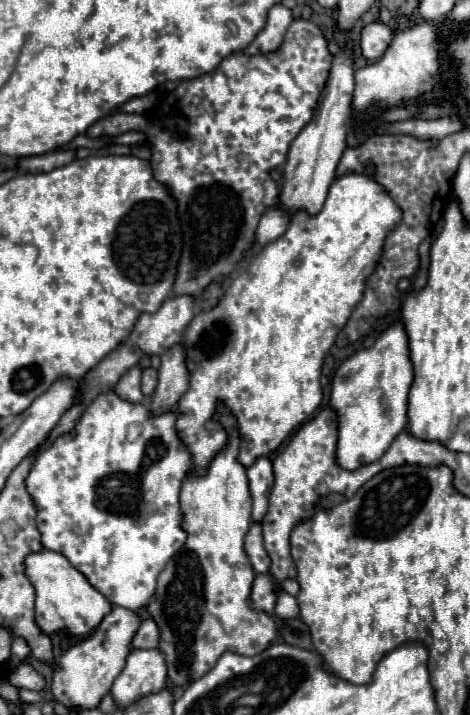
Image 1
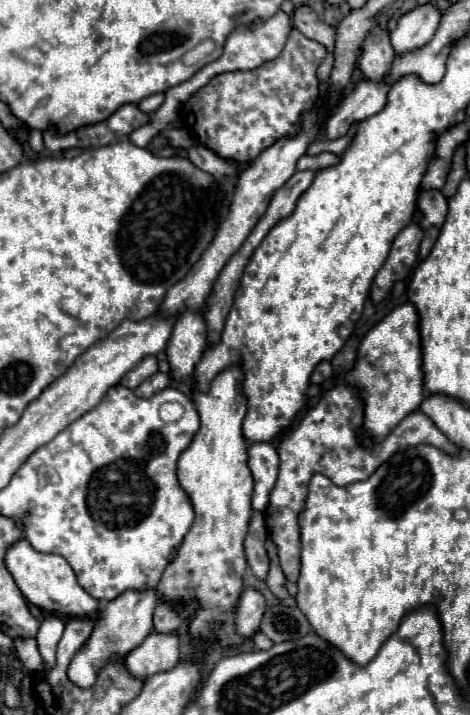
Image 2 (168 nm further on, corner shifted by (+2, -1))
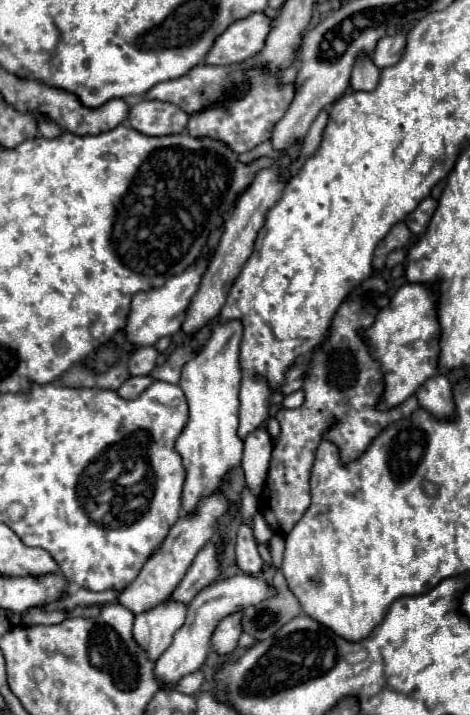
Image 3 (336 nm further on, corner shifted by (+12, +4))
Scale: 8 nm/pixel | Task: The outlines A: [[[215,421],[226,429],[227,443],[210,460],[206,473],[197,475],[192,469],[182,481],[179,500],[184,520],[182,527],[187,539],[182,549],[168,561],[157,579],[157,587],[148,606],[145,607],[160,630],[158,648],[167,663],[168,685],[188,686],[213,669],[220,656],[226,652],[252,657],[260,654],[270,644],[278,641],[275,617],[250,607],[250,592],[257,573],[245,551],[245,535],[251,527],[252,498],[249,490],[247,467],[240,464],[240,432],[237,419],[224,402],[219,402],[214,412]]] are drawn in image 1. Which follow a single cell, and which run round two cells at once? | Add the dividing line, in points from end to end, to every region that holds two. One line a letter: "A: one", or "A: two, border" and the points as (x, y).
A: one

